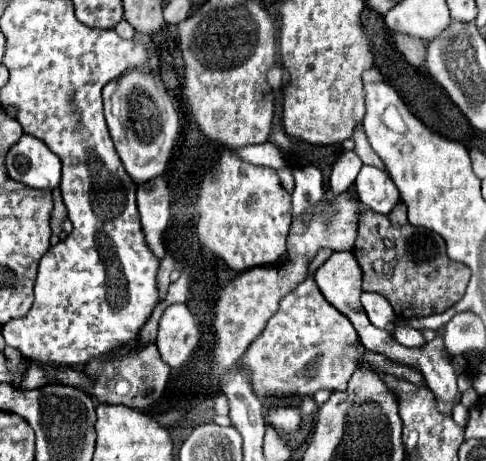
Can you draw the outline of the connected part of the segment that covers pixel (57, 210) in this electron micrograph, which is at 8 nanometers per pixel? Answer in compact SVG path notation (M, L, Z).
M59 188L53 190L53 204L55 204L55 208L53 208L53 214L51 214L51 230L53 230L53 234L59 236L61 234L61 222L67 218L67 210L65 210L63 200L61 200Z

